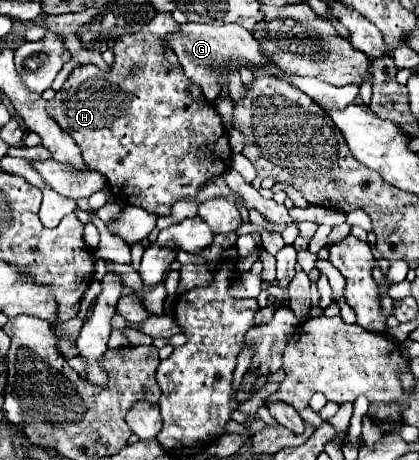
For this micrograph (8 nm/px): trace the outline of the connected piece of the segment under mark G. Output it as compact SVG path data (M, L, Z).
M184 22L180 24L178 32L172 32L166 36L166 46L170 46L184 68L184 74L194 80L202 92L208 104L214 105L216 98L220 96L220 90L224 88L224 78L220 74L220 68L226 66L264 66L266 58L262 58L262 52L258 48L258 42L250 34L250 30L242 28L240 24L222 24L222 26L208 26L198 22Z

